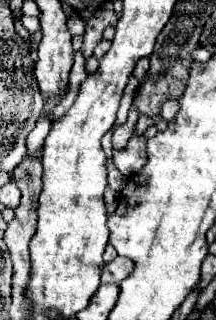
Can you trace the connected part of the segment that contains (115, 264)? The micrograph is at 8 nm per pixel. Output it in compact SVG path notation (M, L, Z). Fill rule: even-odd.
M116 256L110 264L102 268L102 282L106 284L120 284L126 276L130 276L134 270L134 262Z

